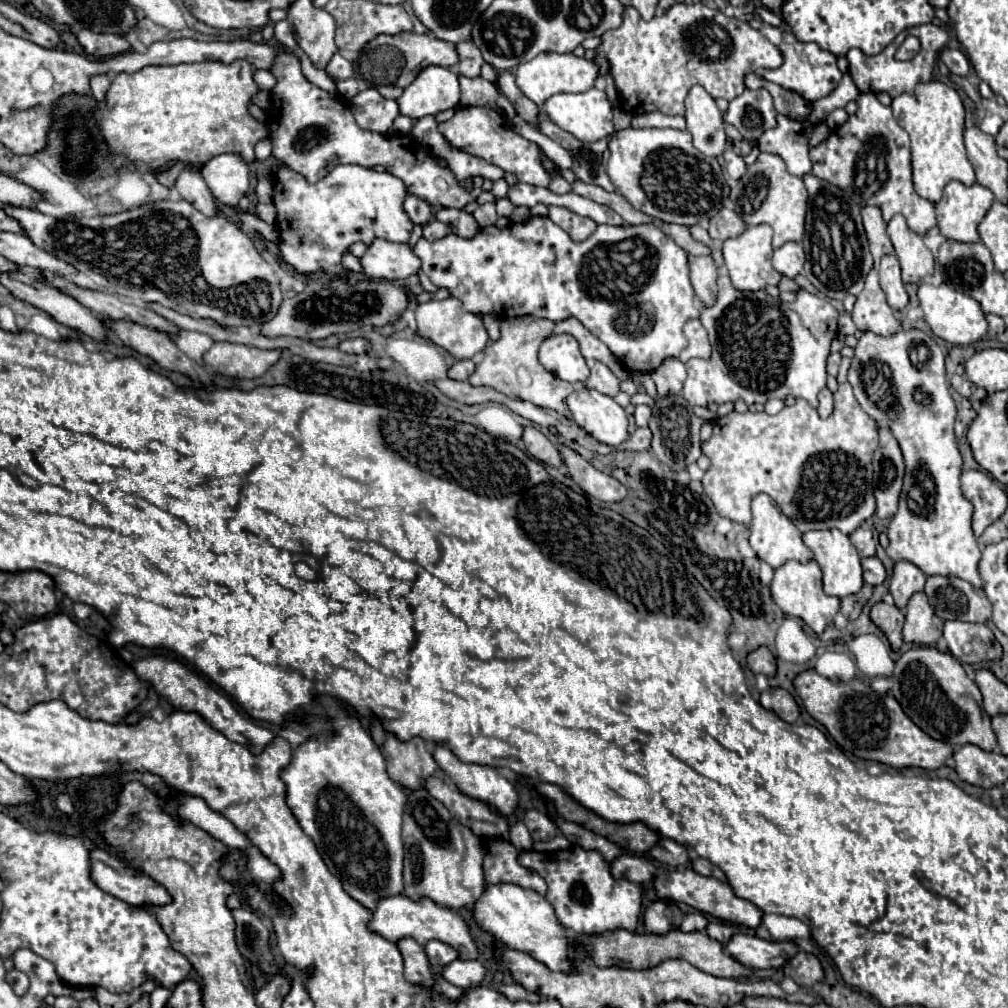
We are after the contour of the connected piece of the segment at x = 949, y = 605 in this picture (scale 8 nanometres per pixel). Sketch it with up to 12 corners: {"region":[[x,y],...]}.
{"region":[[928,577],[924,589],[944,621],[986,623],[992,605],[958,577]]}

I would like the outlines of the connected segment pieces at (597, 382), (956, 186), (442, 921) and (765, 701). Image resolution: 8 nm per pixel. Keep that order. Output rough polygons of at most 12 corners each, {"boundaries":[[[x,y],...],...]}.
{"boundaries":[[[596,361],[584,387],[608,397],[620,391],[620,379]],[[960,181],[936,203],[940,233],[960,243],[980,241],[978,223],[992,191]],[[430,899],[376,903],[368,929],[394,943],[436,939],[476,957],[466,921]],[[782,687],[760,695],[760,703],[786,723],[800,715],[796,699]]]}

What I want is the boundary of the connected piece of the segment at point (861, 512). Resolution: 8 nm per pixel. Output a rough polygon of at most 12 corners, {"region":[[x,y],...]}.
{"region":[[848,381],[820,419],[716,419],[702,485],[750,528],[770,495],[802,533],[874,515],[876,421]]}

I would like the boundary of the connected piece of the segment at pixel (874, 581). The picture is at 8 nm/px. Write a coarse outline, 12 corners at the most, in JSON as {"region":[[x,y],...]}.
{"region":[[878,557],[862,559],[864,581],[880,585],[886,569]]}

